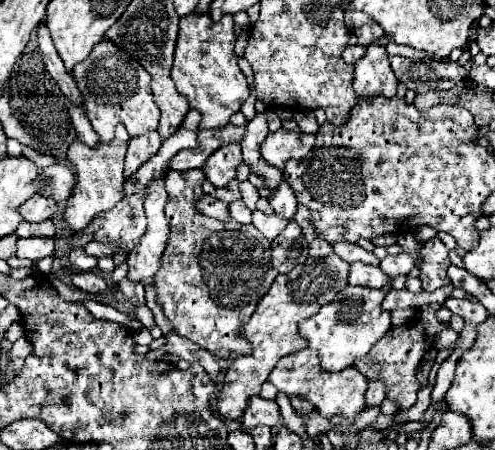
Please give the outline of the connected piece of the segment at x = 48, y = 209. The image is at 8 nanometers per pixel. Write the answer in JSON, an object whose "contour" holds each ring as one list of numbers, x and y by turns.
{"contour":[[33,194,25,204,21,204,19,214,27,222,43,222,47,218,53,218,57,210,57,202,51,198,45,198,41,194]]}

